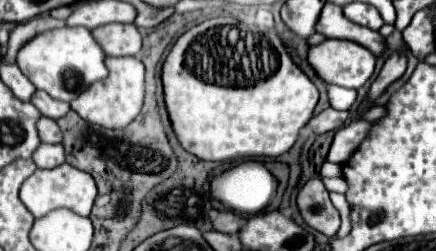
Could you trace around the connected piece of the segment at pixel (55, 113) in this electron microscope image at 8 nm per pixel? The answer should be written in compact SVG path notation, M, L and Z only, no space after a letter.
M36 91L32 95L32 105L38 107L38 111L50 119L60 119L64 117L68 111L70 111L70 105L64 103L64 101L56 101L52 99L48 93L44 91Z

